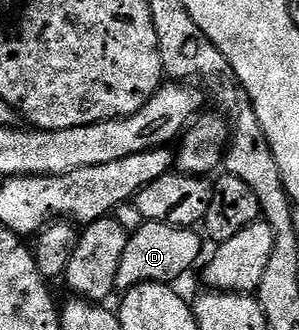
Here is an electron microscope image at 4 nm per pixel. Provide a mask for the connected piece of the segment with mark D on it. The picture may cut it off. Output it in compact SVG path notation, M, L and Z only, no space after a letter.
M144 222L128 235L126 252L118 260L116 290L123 292L143 282L179 283L179 278L200 258L202 238L195 229L172 226L169 222Z

